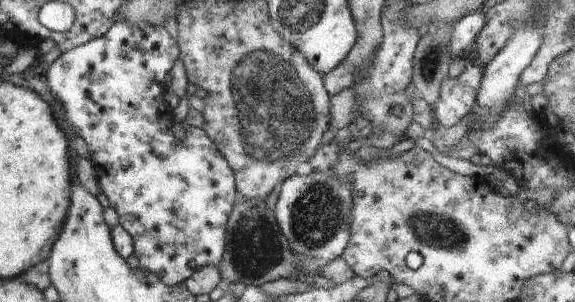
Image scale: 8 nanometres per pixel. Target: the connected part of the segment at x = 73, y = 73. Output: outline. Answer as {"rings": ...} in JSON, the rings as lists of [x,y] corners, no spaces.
{"rings":[[[117,18],[112,23],[110,30],[97,39],[90,40],[89,43],[84,43],[78,48],[72,48],[68,52],[63,52],[50,64],[47,72],[44,72],[44,78],[50,88],[50,92],[56,98],[56,102],[60,103],[66,113],[67,122],[77,133],[78,136],[86,143],[89,153],[89,158],[96,178],[98,179],[98,187],[100,192],[109,200],[109,206],[114,208],[118,213],[120,226],[132,237],[134,250],[139,268],[152,272],[158,276],[164,284],[168,286],[176,286],[182,284],[187,278],[190,278],[200,268],[206,266],[218,266],[222,260],[223,252],[226,246],[226,224],[228,224],[228,216],[234,208],[235,196],[237,193],[235,176],[226,159],[220,154],[218,147],[213,140],[208,138],[203,127],[193,127],[186,130],[184,140],[174,138],[172,132],[172,120],[159,116],[158,107],[160,100],[164,98],[164,80],[174,66],[174,63],[179,60],[179,46],[177,42],[166,31],[165,26],[152,26],[144,22],[140,26],[130,26],[128,22],[124,22],[122,18]]]}

